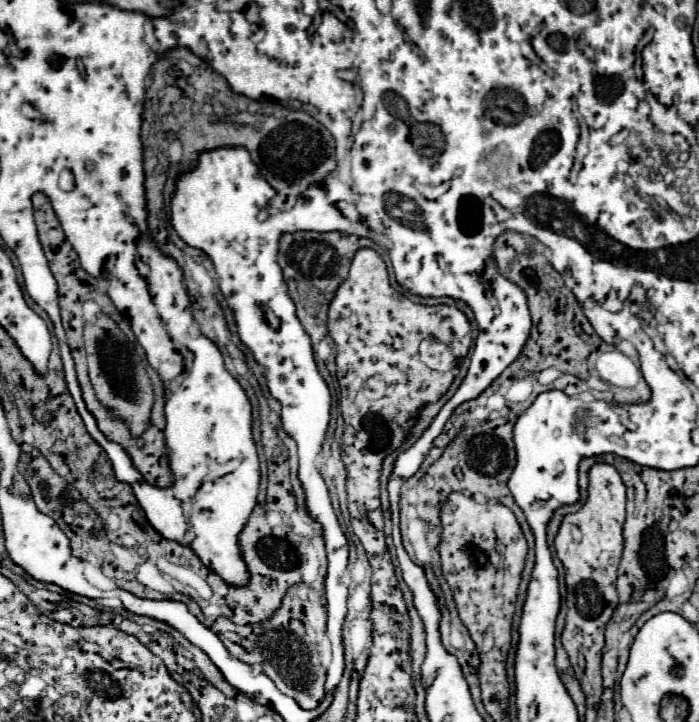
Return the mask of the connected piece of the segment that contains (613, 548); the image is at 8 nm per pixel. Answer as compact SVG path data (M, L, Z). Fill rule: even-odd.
M594 464L590 470L590 486L588 486L586 504L578 512L564 516L558 536L554 540L556 554L566 568L566 586L568 586L568 614L566 614L566 628L562 632L562 644L570 656L574 674L578 682L582 684L586 698L600 698L602 694L600 662L602 662L602 648L604 648L604 628L614 608L618 606L616 570L618 570L622 548L624 548L624 536L622 536L624 522L626 522L626 486L618 470L610 464Z

